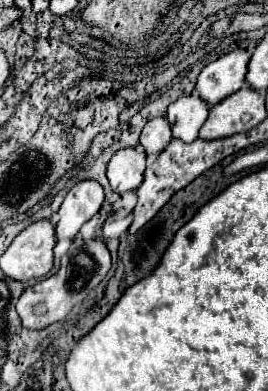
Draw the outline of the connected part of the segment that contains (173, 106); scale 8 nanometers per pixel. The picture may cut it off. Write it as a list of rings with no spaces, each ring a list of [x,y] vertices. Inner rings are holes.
[[[184,95],[170,103],[166,119],[170,121],[172,137],[182,139],[184,143],[192,143],[198,139],[198,131],[208,117],[208,105],[196,95]]]

